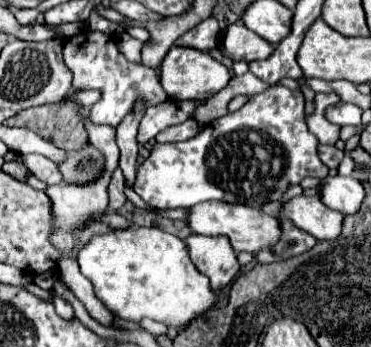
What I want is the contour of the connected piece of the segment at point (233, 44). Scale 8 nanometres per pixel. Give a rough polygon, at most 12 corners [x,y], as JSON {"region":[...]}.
{"region":[[228,26],[222,54],[230,60],[264,60],[274,46],[244,28]]}

